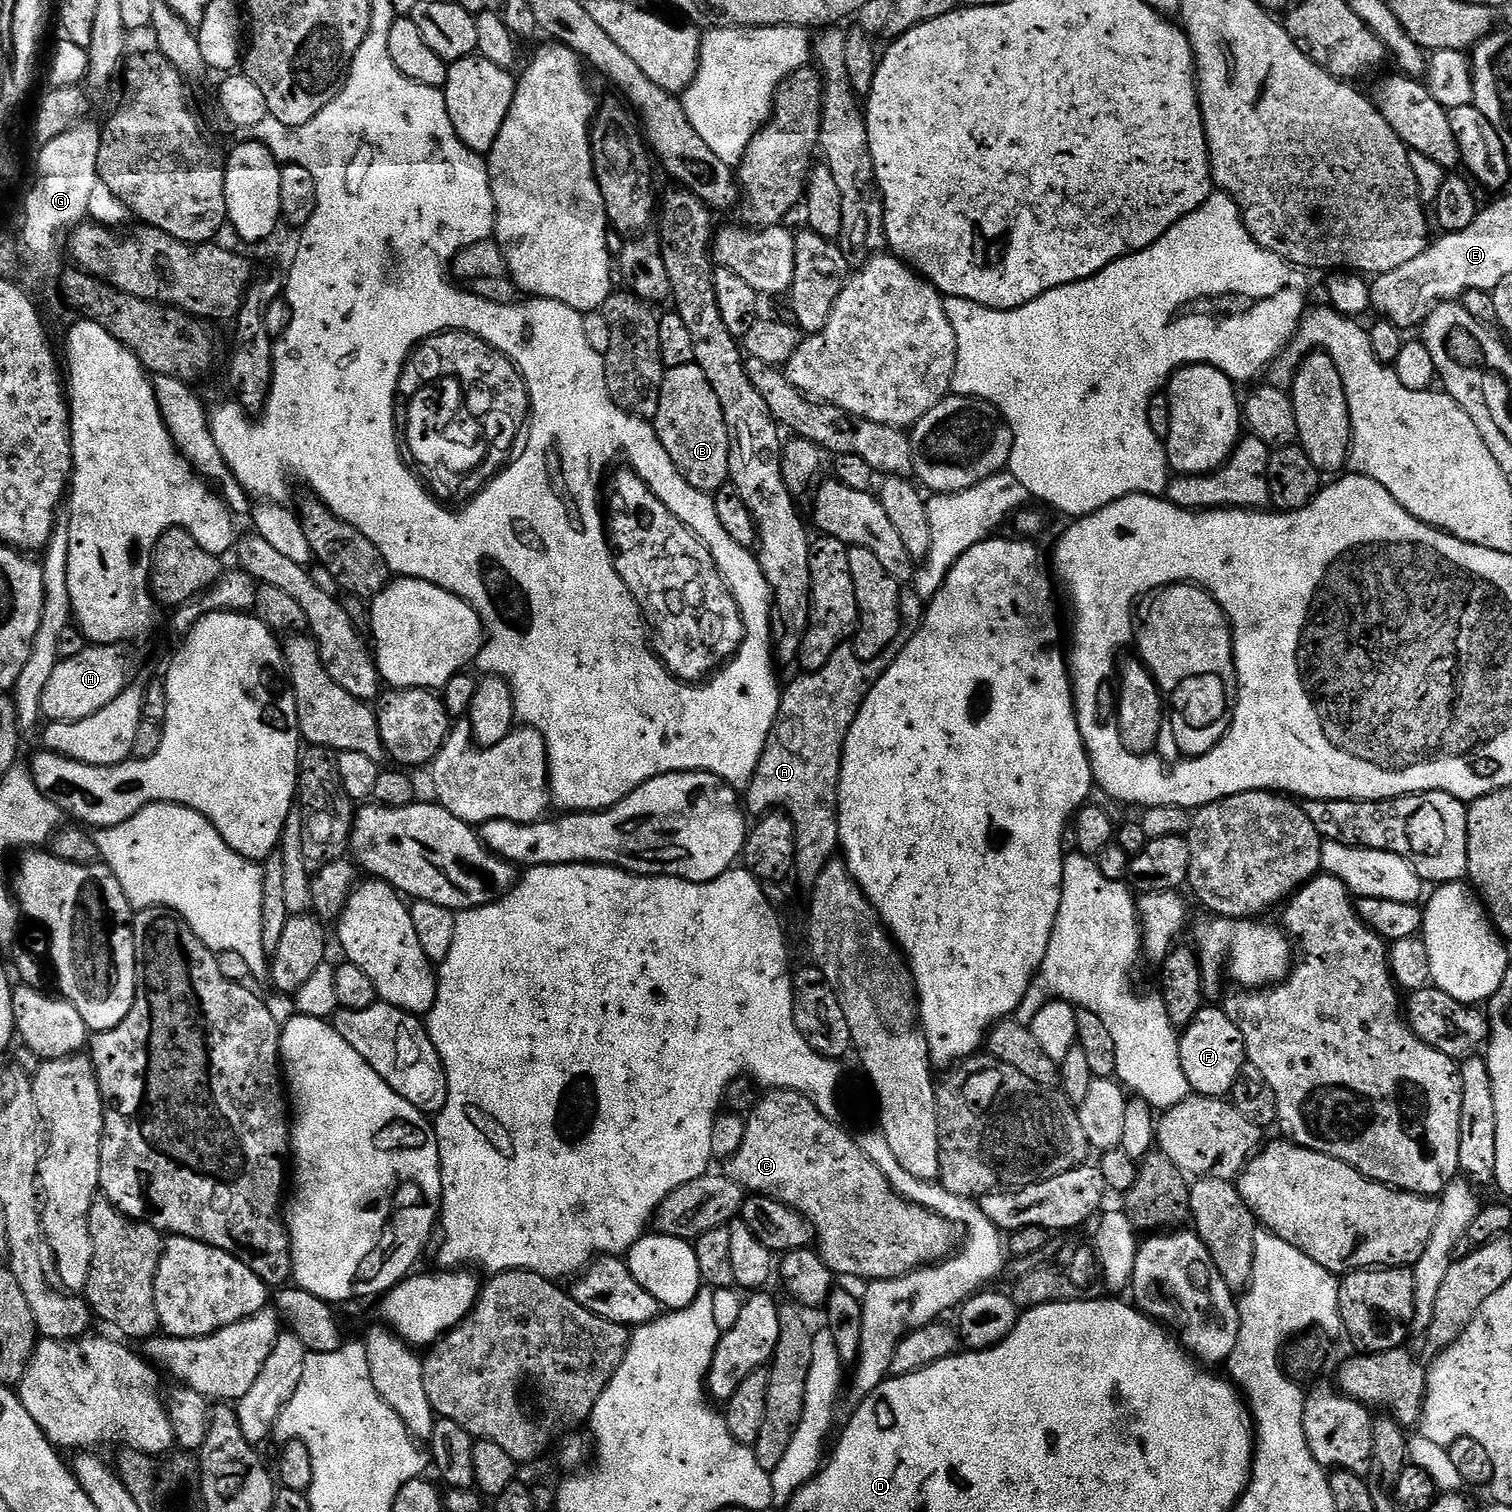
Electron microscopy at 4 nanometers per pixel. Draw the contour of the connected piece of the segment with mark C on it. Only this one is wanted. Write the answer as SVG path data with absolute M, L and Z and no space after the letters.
M772 1090L767 1094L761 1095L755 1106L753 1106L752 1111L747 1114L744 1126L746 1128L746 1138L742 1138L742 1146L738 1146L738 1154L731 1156L723 1165L723 1175L729 1176L739 1188L744 1189L745 1193L770 1196L774 1200L781 1200L783 1204L788 1204L793 1210L804 1215L805 1220L808 1221L811 1235L814 1237L815 1251L819 1253L825 1266L837 1277L857 1276L858 1279L864 1280L863 1282L889 1280L890 1278L898 1278L899 1276L915 1272L921 1266L939 1264L941 1260L947 1260L956 1251L958 1247L958 1232L954 1225L944 1219L944 1217L940 1217L938 1213L934 1213L921 1205L912 1204L897 1194L878 1166L862 1151L859 1143L855 1139L851 1140L839 1128L841 1125L837 1121L823 1116L816 1108L816 1104L805 1093Z

